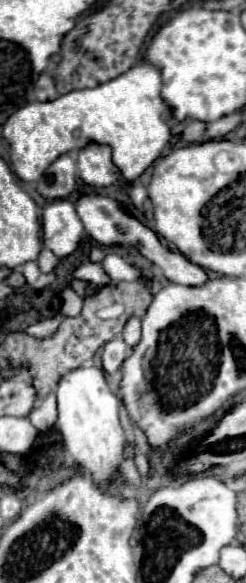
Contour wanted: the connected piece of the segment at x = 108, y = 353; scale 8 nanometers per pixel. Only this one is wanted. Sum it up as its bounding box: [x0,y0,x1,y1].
[101,338,129,374]

